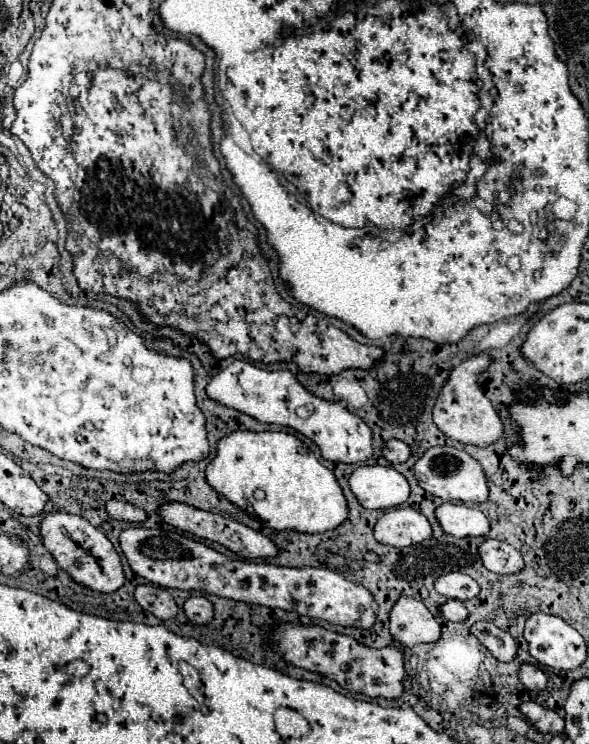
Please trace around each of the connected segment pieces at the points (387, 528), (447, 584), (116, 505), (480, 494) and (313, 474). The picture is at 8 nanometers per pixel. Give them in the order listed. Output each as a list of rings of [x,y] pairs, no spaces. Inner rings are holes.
[[[396,507],[376,523],[374,537],[392,547],[410,547],[432,537],[430,521],[412,507]]]
[[[446,573],[436,581],[436,591],[448,599],[466,601],[480,593],[478,583],[470,575],[462,573]]]
[[[108,501],[106,511],[110,517],[114,517],[118,521],[128,521],[128,523],[142,523],[148,519],[144,509],[130,505],[130,503],[122,503],[122,501]]]
[[[432,447],[428,449],[416,463],[416,479],[418,485],[444,501],[460,501],[460,503],[484,503],[488,499],[488,479],[482,465],[470,457],[466,451],[456,447]]]
[[[236,431],[226,435],[218,443],[218,455],[206,467],[206,481],[240,509],[252,505],[270,529],[324,533],[348,517],[348,503],[334,473],[292,433]],[[256,489],[262,489],[266,499],[254,499]]]

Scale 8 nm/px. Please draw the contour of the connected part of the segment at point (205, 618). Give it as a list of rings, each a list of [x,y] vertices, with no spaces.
[[[190,597],[184,603],[184,613],[186,617],[196,623],[196,625],[205,625],[214,618],[213,604],[206,597]]]

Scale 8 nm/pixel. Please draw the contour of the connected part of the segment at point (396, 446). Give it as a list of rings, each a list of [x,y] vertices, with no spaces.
[[[392,439],[392,441],[386,441],[382,443],[382,455],[390,461],[390,463],[404,463],[408,457],[410,457],[410,447],[404,443],[404,441],[398,441],[398,439]]]

